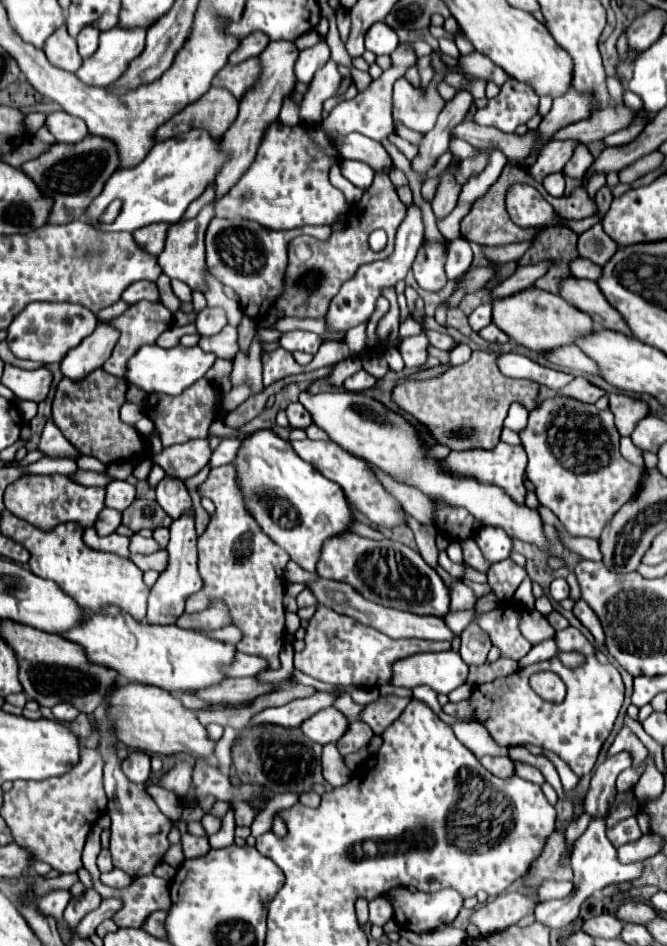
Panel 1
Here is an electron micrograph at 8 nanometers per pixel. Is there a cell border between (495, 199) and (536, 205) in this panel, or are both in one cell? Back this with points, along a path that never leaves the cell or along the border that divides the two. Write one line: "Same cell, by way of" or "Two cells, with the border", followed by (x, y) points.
Two cells, with the border (535, 187), (527, 184), (513, 185), (509, 189), (506, 198), (506, 208), (511, 219), (517, 225), (530, 228), (540, 226)

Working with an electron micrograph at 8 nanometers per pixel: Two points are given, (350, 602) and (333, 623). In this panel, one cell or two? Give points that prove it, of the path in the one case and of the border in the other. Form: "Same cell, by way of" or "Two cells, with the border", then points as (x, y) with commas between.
Two cells, with the border (317, 604), (326, 605), (337, 611), (337, 613), (348, 615), (360, 621), (363, 625), (378, 629), (381, 633), (393, 639), (421, 639)

